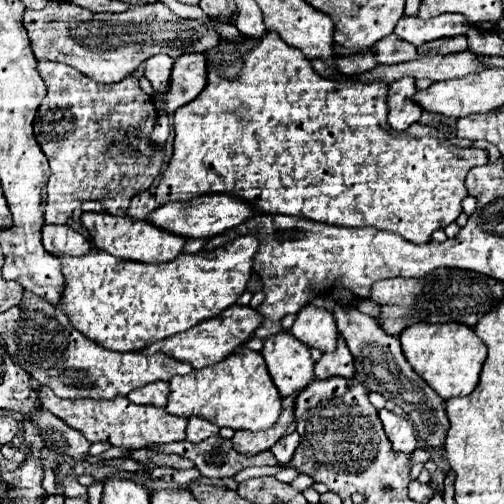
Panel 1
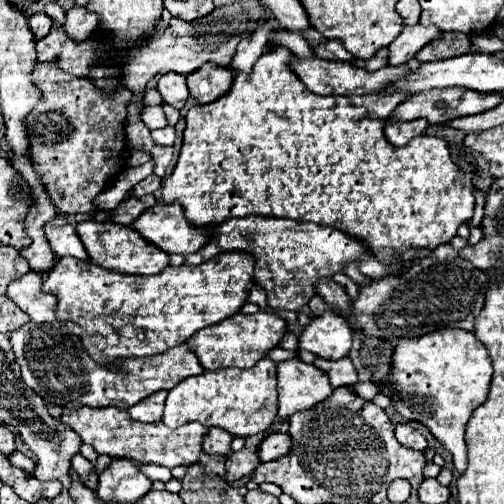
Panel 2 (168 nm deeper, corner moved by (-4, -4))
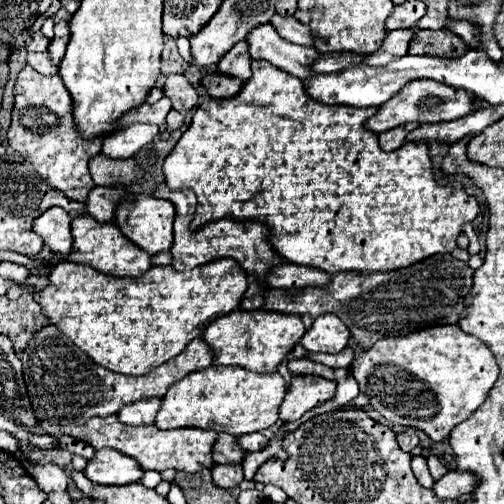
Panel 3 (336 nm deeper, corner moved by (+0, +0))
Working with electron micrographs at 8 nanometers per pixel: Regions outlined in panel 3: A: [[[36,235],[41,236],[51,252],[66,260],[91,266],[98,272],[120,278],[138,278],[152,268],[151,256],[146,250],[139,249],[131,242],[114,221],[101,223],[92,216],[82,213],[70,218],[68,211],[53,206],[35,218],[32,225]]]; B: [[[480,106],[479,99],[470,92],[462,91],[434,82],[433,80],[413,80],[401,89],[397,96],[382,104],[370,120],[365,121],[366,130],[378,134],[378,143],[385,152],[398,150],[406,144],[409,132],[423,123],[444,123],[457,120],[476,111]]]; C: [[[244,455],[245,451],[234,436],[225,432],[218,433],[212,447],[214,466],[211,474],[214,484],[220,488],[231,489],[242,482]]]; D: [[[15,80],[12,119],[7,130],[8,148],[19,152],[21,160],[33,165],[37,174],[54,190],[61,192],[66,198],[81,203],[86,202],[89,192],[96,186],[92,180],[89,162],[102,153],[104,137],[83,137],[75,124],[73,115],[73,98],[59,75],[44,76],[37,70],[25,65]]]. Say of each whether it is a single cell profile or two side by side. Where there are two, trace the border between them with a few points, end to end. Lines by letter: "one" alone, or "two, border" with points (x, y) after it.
A: two, border (72, 219), (70, 222), (72, 246), (70, 252), (65, 256)
B: two, border (419, 124), (417, 122), (408, 122), (400, 126), (391, 127), (378, 134)
C: two, border (214, 463), (228, 464), (241, 463)
D: one

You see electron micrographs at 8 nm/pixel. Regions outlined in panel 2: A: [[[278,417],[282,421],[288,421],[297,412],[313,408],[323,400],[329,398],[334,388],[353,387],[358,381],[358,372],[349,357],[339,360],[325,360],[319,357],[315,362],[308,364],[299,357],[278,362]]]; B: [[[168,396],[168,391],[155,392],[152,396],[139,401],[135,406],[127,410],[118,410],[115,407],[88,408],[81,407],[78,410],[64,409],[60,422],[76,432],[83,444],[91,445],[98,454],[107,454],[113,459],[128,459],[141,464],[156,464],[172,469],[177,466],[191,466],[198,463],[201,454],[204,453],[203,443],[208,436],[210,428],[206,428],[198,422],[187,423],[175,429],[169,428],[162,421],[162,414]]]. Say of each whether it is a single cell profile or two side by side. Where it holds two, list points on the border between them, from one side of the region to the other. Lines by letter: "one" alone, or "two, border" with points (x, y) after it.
A: two, border (311, 364), (318, 367), (327, 376), (333, 389)
B: two, border (126, 410), (131, 418), (139, 421), (161, 421)

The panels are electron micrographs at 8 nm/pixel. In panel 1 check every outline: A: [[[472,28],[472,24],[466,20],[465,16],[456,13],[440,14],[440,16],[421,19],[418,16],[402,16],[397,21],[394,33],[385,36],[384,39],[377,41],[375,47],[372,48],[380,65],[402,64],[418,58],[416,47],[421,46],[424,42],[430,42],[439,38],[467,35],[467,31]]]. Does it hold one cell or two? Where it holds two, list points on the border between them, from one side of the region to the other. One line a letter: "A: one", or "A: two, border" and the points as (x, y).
A: two, border (394, 34), (405, 39), (416, 46)

